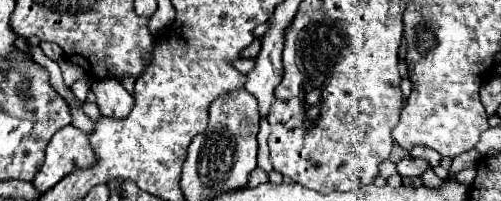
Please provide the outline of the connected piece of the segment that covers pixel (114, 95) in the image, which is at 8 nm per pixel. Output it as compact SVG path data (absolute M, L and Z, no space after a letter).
M98 79L92 83L92 91L102 115L122 119L134 107L134 97L122 87L118 79Z

